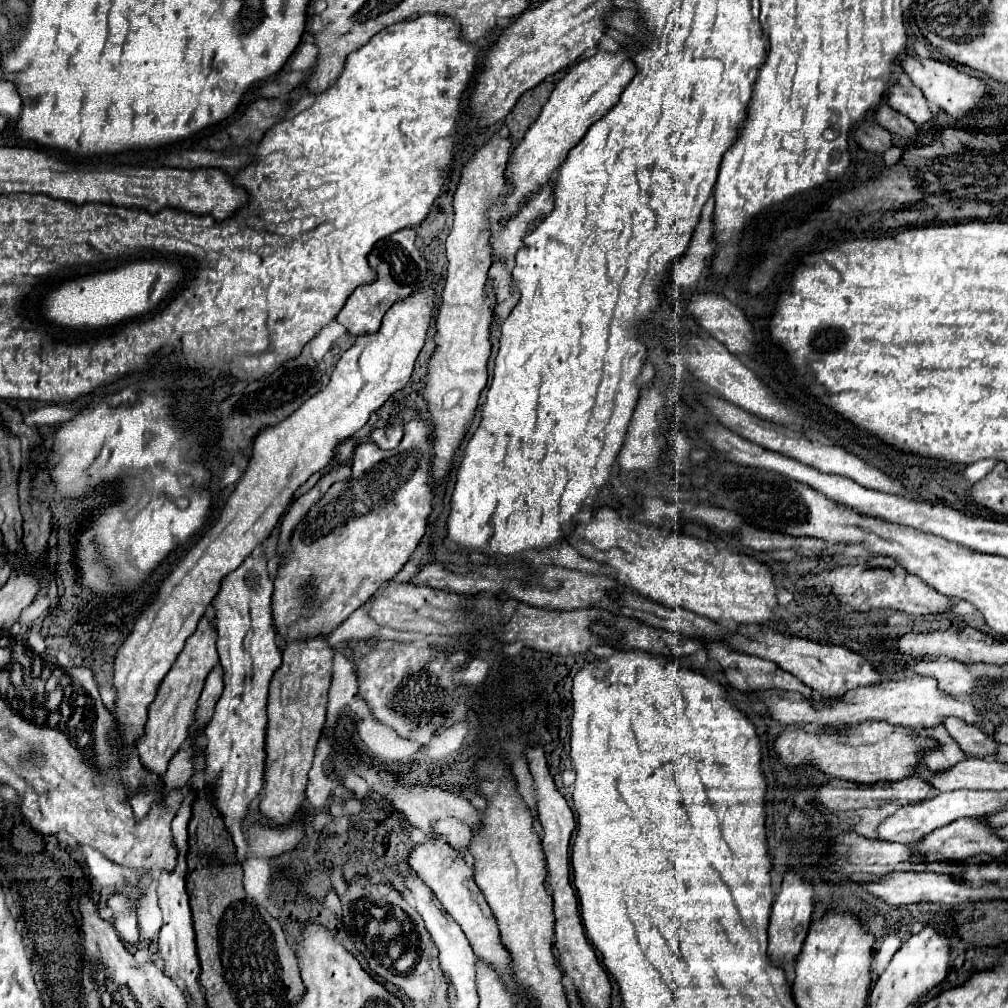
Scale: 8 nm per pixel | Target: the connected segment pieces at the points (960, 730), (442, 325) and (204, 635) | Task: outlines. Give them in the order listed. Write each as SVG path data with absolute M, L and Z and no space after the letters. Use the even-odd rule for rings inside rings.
M946 718L944 728L972 758L994 758L998 754L998 742L976 726L970 726L958 718Z
M542 82L536 88L528 90L514 106L506 120L508 136L496 134L488 144L476 150L474 158L462 168L460 184L454 194L454 226L446 240L446 256L448 256L448 276L442 294L442 306L438 310L436 322L436 352L428 366L428 380L424 398L428 402L428 410L432 414L432 432L434 432L434 466L432 478L436 484L442 484L446 472L450 470L450 462L454 452L460 446L460 440L466 432L466 424L474 418L474 410L480 398L482 388L486 386L486 362L490 356L490 322L493 316L493 290L496 290L496 318L494 322L502 322L510 308L514 308L518 294L514 292L514 278L510 274L510 266L504 260L492 258L490 238L492 224L488 220L488 212L492 204L502 196L506 180L504 170L510 158L510 148L514 150L530 124L538 118L540 108L546 104L554 84ZM512 142L512 144L510 144ZM492 264L492 266L490 266Z
M204 616L200 620L196 632L186 640L184 650L178 654L170 672L160 682L158 694L148 708L148 720L144 724L144 734L136 740L136 750L140 754L140 762L148 772L164 778L170 760L180 750L180 746L184 746L186 740L190 738L190 726L194 724L196 704L198 704L200 692L204 688L204 680L206 680L208 672L214 668L214 664L218 664L216 630L210 624L210 620Z

